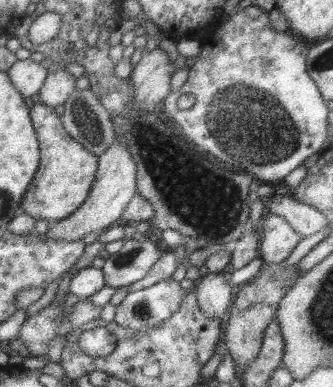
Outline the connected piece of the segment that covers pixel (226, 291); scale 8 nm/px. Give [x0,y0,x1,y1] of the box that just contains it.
[196,272,237,318]

